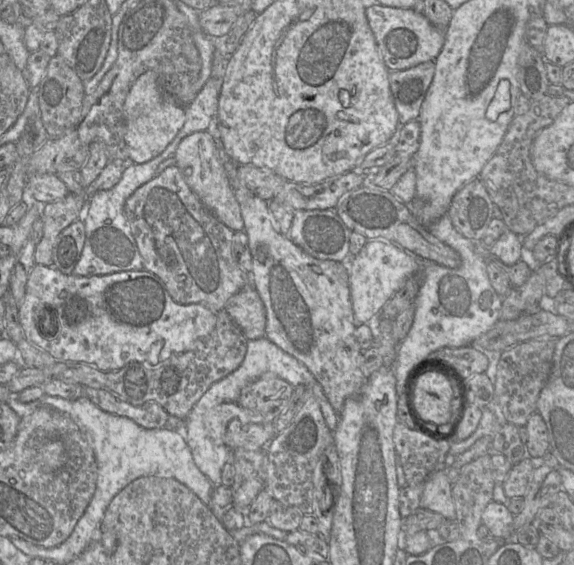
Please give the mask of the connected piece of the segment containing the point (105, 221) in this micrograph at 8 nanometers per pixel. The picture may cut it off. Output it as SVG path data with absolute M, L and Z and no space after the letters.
M159 156L144 164L128 164L124 169L118 184L109 190L97 191L86 203L82 220L85 227L86 239L81 253L81 257L76 264L72 274L76 276L99 276L121 271L144 270L143 259L139 253L137 244L132 235L129 223L124 214L124 205L127 199L142 185L146 184L156 176L158 166L168 159L167 157L159 161Z

